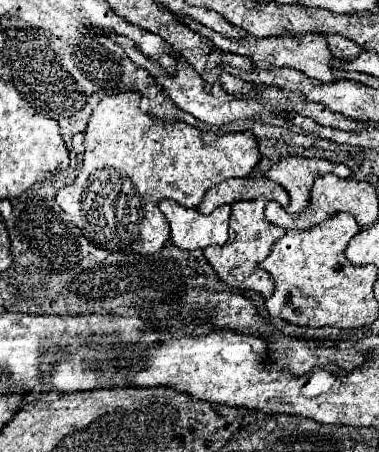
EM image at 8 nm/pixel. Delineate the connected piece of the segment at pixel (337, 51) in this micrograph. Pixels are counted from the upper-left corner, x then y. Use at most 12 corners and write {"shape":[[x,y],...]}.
{"shape":[[336,34],[326,36],[336,60],[354,60],[362,52],[358,44]]}

